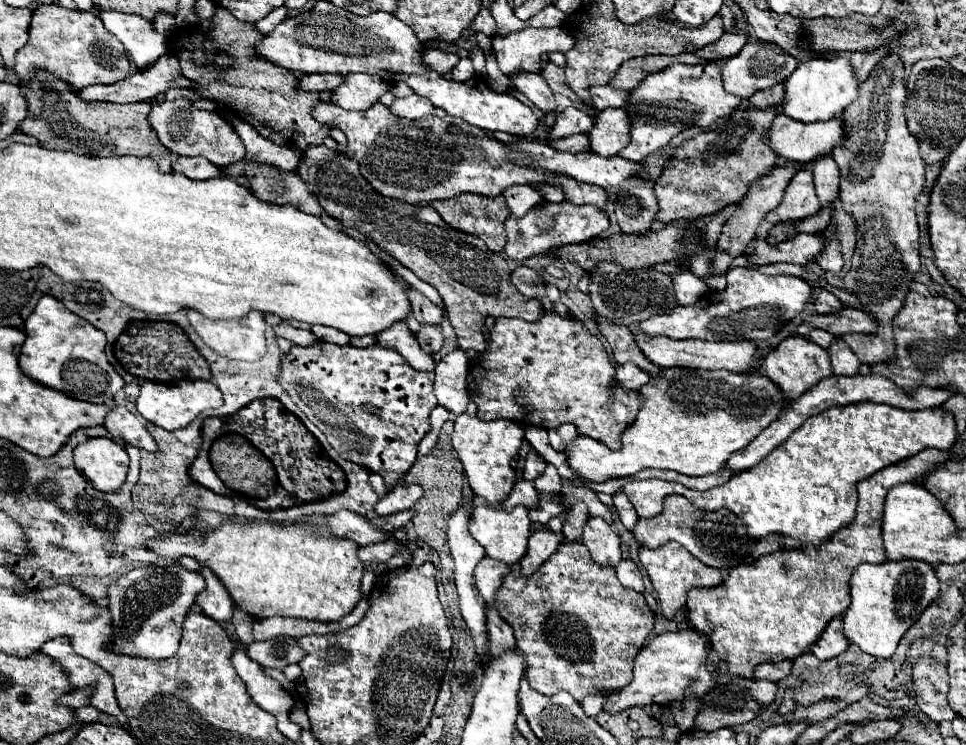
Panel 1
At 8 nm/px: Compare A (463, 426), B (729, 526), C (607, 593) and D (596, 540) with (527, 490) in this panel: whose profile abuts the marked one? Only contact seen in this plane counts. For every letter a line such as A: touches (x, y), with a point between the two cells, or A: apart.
A: touches (508, 494)
B: apart
C: apart
D: apart

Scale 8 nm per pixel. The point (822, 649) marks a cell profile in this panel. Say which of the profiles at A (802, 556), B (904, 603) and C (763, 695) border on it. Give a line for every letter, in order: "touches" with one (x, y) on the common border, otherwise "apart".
A: touches (823, 630)
B: touches (842, 631)
C: apart

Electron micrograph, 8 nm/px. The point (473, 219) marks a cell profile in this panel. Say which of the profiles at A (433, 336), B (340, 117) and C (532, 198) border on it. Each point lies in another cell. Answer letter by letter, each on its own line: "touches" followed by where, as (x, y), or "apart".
A: apart
B: touches (465, 192)
C: touches (506, 203)

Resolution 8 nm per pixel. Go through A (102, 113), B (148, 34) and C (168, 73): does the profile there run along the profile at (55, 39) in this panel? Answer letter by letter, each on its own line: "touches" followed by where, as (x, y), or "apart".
A: touches (54, 74)
B: touches (116, 38)
C: touches (104, 84)

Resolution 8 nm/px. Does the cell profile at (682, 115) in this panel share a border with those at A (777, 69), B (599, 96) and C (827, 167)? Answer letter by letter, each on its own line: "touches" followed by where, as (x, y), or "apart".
A: touches (726, 90)
B: touches (627, 100)
C: apart

